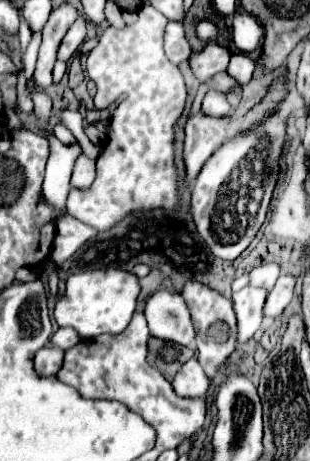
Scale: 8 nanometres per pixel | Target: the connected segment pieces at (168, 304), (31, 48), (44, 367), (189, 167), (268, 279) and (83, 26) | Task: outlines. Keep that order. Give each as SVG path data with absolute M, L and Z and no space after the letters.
M165 289L155 291L147 299L145 317L149 323L151 337L193 347L195 331L191 315L179 293L169 293Z
M41 32L33 33L30 44L26 50L26 54L24 55L24 69L25 69L26 79L27 79L27 71L31 73L29 77L32 77L33 71L35 70L41 39L42 39Z
M49 343L43 349L39 349L39 353L35 355L35 371L45 377L57 375L63 365L63 357L65 357L65 351L59 349L57 345Z
M199 111L193 119L185 125L185 145L183 145L183 163L185 163L185 181L191 183L205 161L213 155L215 147L227 141L227 119L213 119L203 117Z
M267 263L267 265L257 267L249 273L249 285L251 287L263 287L269 291L275 285L279 275L281 275L281 267L275 263Z
M79 17L71 29L67 31L67 35L63 37L61 45L59 45L59 51L57 51L57 61L63 61L63 63L69 63L69 59L73 57L73 53L83 45L85 41L85 33L87 33L87 21L83 17Z

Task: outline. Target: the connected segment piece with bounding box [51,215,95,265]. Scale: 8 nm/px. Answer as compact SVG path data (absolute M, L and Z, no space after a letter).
M65 215L59 223L57 223L57 237L55 237L55 245L53 245L53 253L51 259L61 265L65 263L87 239L91 239L95 235L95 229L77 221L75 217Z

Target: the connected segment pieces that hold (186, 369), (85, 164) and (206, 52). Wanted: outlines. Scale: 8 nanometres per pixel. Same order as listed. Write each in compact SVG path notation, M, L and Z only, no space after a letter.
M193 357L191 361L187 361L187 365L183 365L183 369L175 375L173 379L173 391L179 397L189 397L189 399L199 399L205 397L207 389L209 389L209 379L203 371L203 367L197 363L197 359Z
M85 153L77 157L73 175L71 175L71 185L73 187L89 187L95 175L95 161L91 161Z
M209 43L199 55L189 57L189 67L197 79L209 79L211 75L225 71L231 55L225 47L217 43Z

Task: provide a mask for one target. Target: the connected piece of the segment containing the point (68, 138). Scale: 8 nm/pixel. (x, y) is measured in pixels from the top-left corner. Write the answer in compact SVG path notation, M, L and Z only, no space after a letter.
M55 123L53 129L51 129L51 133L53 133L63 145L75 145L75 143L77 143L77 139L73 137L73 133L71 133L63 123Z

